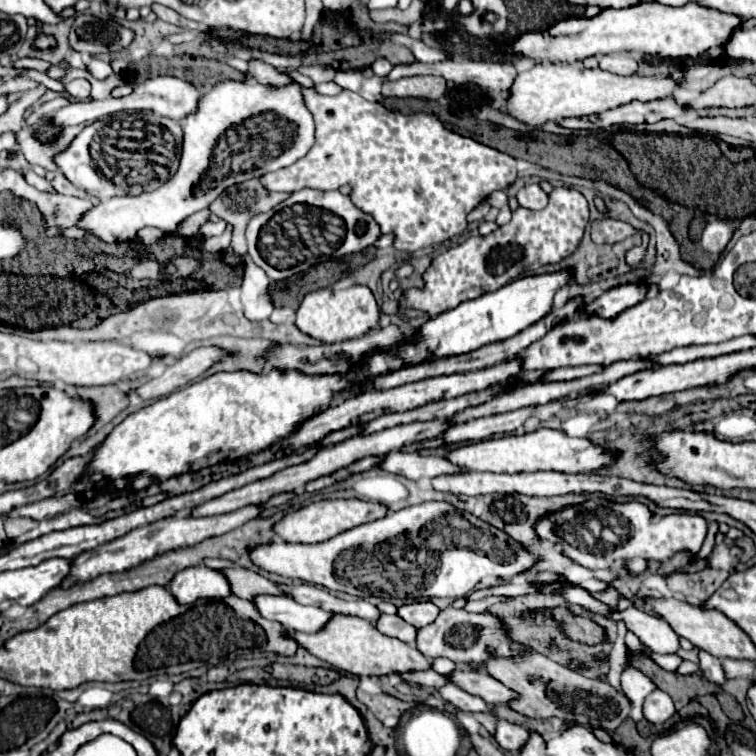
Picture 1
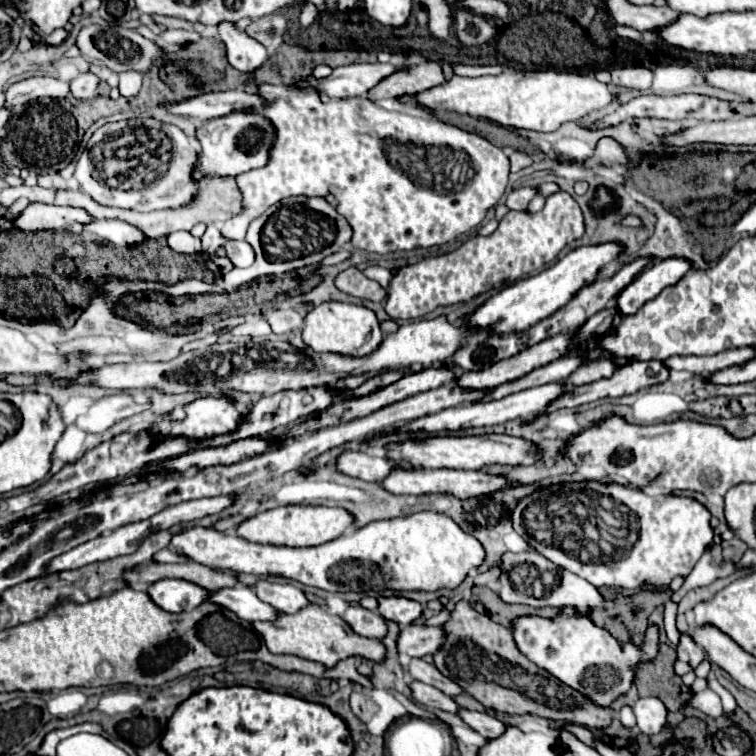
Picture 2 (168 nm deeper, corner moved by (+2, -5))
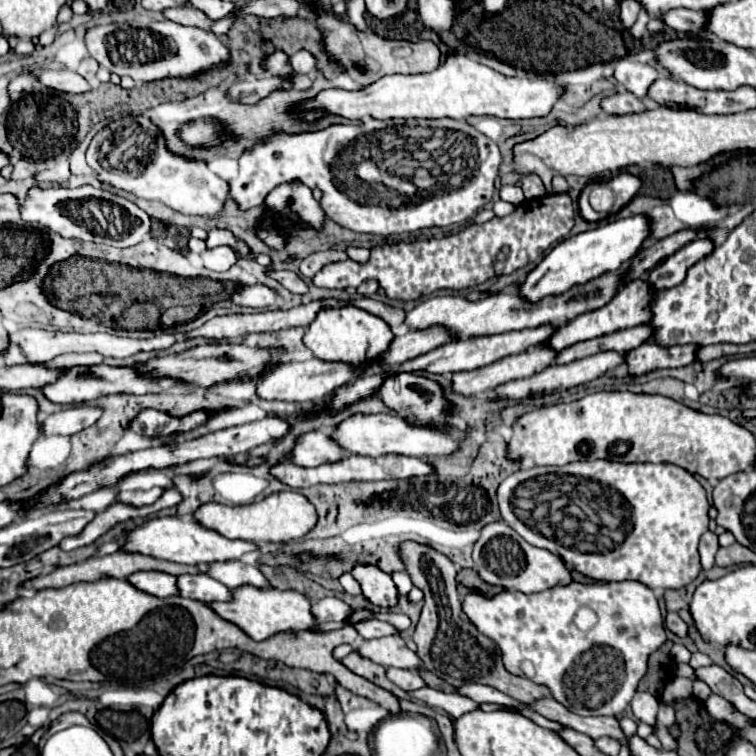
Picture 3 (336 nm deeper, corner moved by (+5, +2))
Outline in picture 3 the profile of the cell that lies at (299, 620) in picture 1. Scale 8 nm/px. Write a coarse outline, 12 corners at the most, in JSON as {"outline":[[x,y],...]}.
{"outline":[[206,573],[180,575],[182,597],[230,601],[230,589]]}

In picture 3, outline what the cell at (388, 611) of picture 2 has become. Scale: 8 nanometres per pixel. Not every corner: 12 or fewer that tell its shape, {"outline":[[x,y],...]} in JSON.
{"outline":[[356,563],[362,595],[378,607],[396,605],[392,577],[370,563]]}

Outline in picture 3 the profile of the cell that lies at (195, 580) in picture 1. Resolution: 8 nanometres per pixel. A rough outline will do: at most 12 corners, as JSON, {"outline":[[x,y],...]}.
{"outline":[[136,571],[128,581],[150,595],[178,595],[174,575]]}

